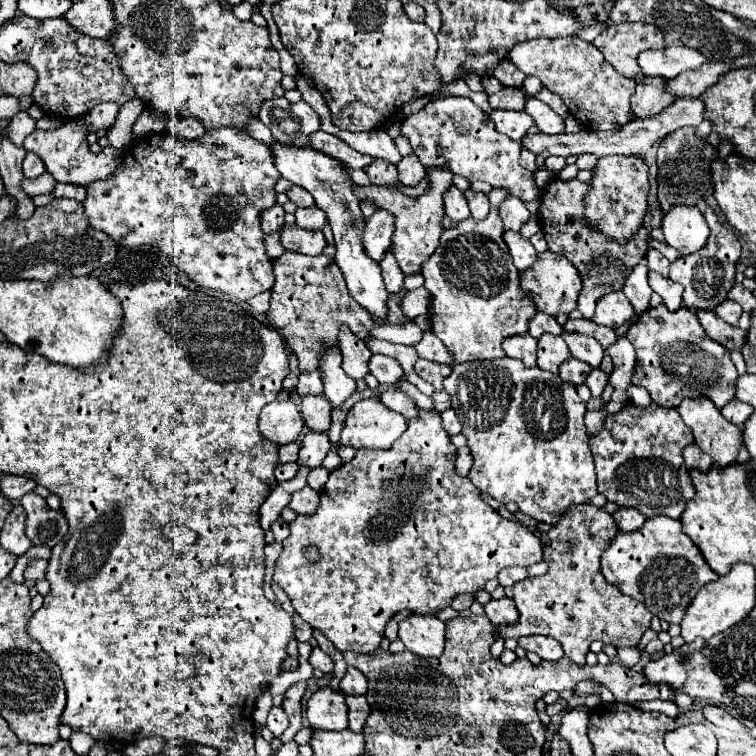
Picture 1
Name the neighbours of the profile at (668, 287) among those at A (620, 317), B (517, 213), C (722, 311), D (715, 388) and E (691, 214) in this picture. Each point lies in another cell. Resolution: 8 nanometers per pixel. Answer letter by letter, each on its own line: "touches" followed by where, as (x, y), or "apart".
A: apart
B: apart
C: apart
D: touches (669, 309)
E: apart

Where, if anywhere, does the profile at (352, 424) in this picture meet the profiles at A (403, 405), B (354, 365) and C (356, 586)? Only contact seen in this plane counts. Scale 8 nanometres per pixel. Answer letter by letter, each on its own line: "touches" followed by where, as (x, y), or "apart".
A: touches (393, 410)
B: apart
C: touches (389, 447)

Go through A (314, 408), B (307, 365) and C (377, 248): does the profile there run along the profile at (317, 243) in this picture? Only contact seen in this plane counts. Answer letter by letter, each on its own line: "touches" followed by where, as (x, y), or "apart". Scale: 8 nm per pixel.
A: apart
B: touches (303, 253)
C: apart

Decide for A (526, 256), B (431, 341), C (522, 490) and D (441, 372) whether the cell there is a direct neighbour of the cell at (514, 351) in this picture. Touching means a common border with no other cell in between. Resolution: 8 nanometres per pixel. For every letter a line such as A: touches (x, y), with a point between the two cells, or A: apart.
A: apart
B: apart
C: touches (520, 361)
D: apart

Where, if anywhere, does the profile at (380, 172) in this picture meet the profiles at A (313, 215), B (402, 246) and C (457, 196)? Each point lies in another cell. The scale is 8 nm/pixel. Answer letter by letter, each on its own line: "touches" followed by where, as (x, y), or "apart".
A: apart
B: touches (382, 185)
C: apart

